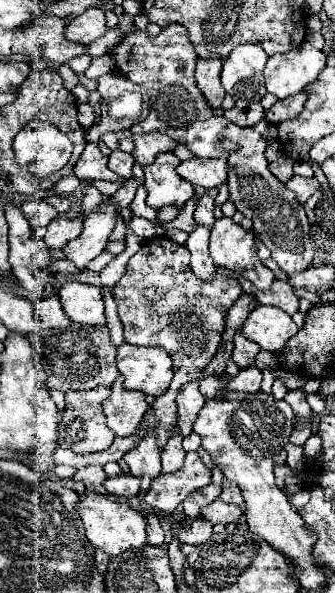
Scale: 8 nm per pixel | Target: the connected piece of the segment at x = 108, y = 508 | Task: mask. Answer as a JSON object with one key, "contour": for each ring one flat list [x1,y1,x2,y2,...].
{"contour":[[85,492,85,494,79,494,79,502,75,504,75,510,79,512,79,518,85,526,85,534,89,538,89,542,95,548,107,552,109,556,121,554,129,548,143,548,147,544,147,536,145,536,147,520,141,512,137,512,127,502,117,502,107,494]]}

